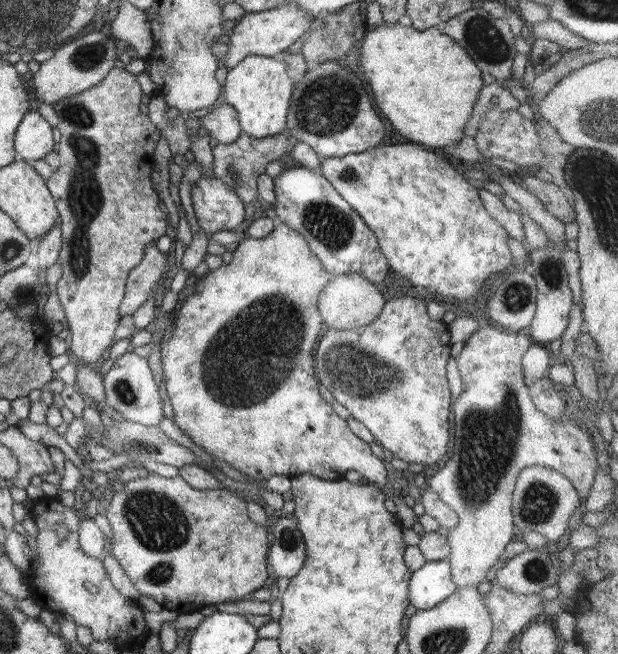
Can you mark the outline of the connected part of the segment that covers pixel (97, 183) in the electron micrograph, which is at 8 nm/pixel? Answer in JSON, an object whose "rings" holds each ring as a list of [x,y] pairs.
{"rings":[[[116,65],[99,84],[68,98],[57,100],[52,107],[58,118],[61,138],[57,144],[59,166],[45,179],[60,220],[62,248],[56,264],[61,276],[55,294],[64,312],[69,330],[67,351],[76,362],[83,362],[100,374],[100,356],[113,344],[113,335],[120,319],[119,303],[129,271],[143,258],[145,246],[155,244],[165,234],[167,220],[159,209],[159,199],[153,191],[151,168],[153,149],[159,140],[157,127],[141,106],[141,89],[135,75]]]}

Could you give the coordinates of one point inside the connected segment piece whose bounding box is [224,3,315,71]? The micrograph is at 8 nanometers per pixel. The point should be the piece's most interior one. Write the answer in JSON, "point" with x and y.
{"point":[267,33]}

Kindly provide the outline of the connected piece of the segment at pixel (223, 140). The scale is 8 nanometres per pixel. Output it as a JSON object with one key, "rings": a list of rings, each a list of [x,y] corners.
{"rings":[[[227,104],[215,108],[198,120],[201,128],[207,130],[212,143],[231,144],[242,132],[235,110]]]}

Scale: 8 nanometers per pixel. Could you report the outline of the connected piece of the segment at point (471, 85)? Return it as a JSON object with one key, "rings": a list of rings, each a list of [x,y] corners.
{"rings":[[[398,23],[379,24],[378,28],[364,34],[360,45],[359,70],[373,90],[373,102],[379,112],[391,122],[391,126],[401,136],[405,136],[407,142],[449,149],[459,143],[461,128],[473,112],[473,105],[483,86],[479,68],[463,48],[435,27],[417,31],[409,26],[399,26]]]}

